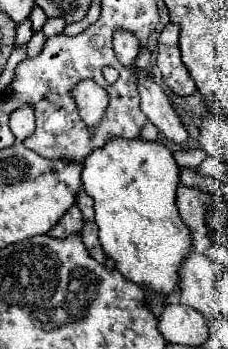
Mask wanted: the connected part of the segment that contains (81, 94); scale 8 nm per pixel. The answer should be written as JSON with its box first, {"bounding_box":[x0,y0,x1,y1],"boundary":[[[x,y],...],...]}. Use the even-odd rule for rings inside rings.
{"bounding_box":[74,80,108,128],"boundary":[[[84,80],[74,88],[74,98],[80,110],[82,120],[92,128],[96,124],[100,124],[102,114],[108,106],[108,94],[104,88],[100,88],[98,84],[94,84],[92,80]]]}

